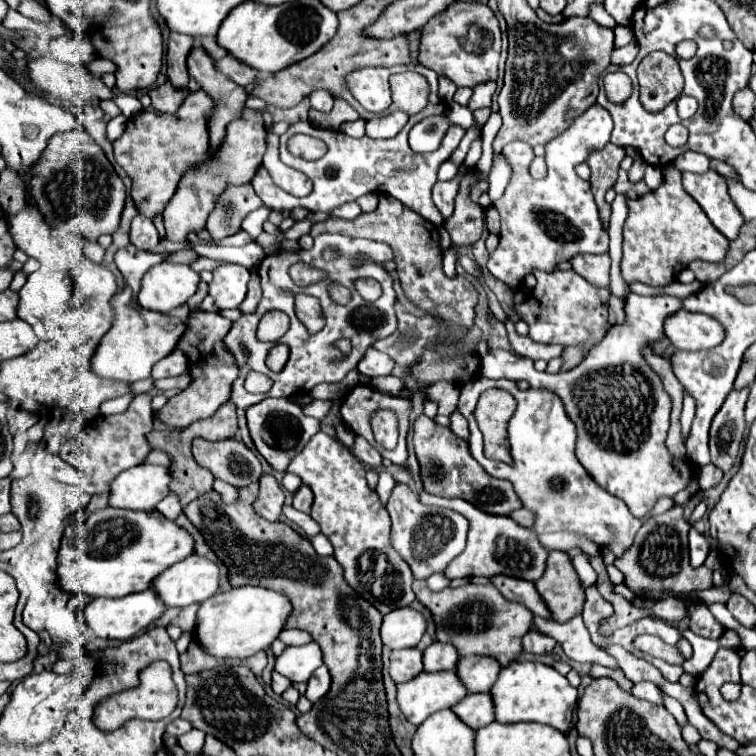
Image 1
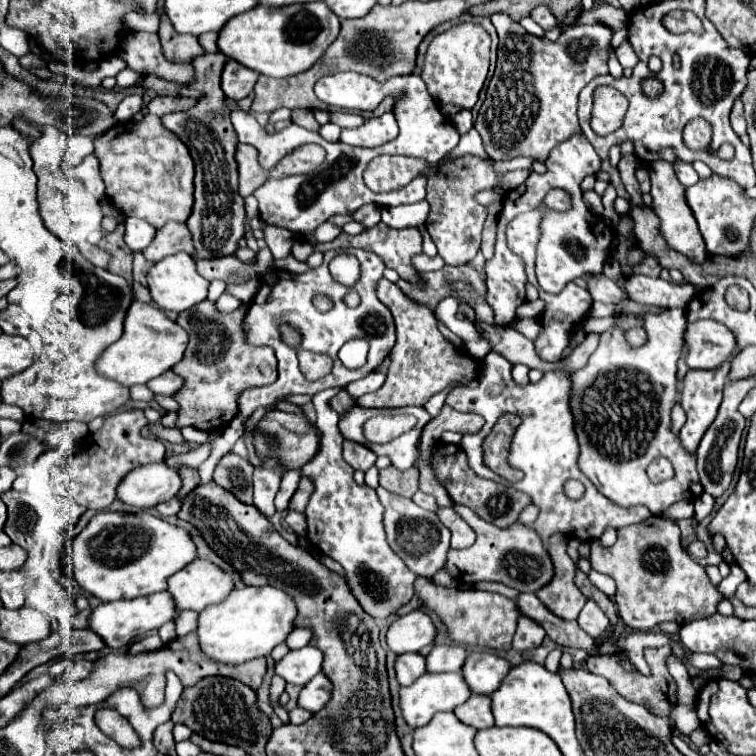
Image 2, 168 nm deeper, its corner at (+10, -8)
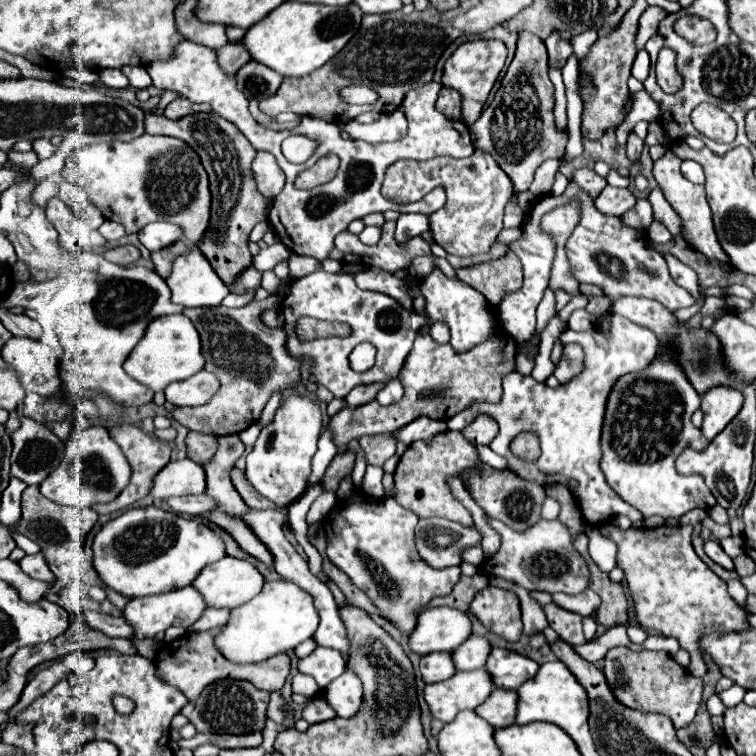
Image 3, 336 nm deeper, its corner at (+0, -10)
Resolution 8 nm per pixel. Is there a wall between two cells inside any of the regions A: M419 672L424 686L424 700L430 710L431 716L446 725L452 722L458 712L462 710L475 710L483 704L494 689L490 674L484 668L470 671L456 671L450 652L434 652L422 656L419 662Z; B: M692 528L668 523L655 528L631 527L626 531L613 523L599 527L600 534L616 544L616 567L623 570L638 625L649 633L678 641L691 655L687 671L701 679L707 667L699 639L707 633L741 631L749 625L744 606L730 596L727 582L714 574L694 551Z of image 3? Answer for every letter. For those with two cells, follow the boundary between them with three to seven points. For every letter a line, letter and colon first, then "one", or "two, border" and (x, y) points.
A: two, border (457, 671), (445, 679), (433, 681), (426, 685)
B: one

